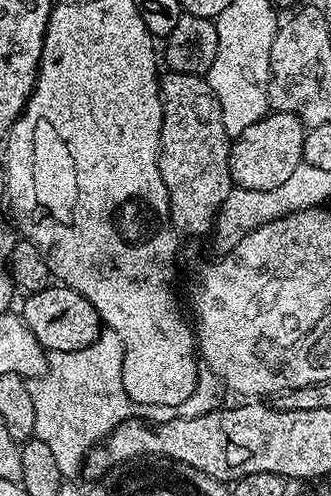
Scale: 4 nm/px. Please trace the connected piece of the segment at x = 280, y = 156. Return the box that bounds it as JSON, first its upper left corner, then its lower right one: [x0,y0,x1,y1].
[227,111,307,191]

